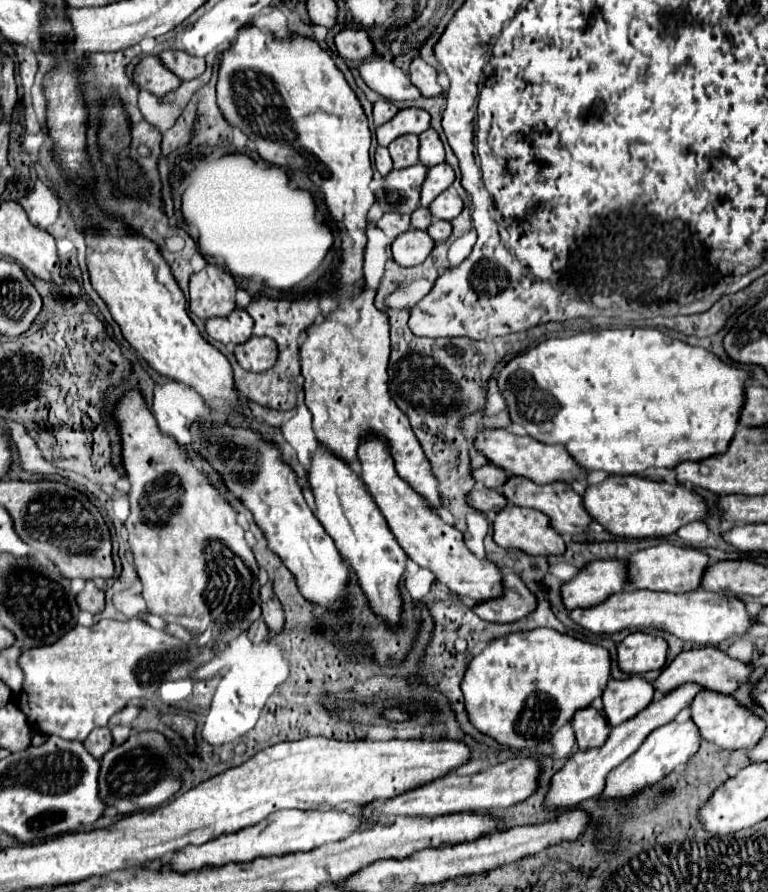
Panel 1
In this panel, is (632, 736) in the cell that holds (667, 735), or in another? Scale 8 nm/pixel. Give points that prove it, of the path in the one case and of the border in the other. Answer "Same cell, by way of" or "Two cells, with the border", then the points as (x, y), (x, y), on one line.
Two cells, with the border (602, 794), (605, 790), (609, 773), (633, 755), (641, 747), (643, 741), (657, 727), (662, 727), (675, 720)

